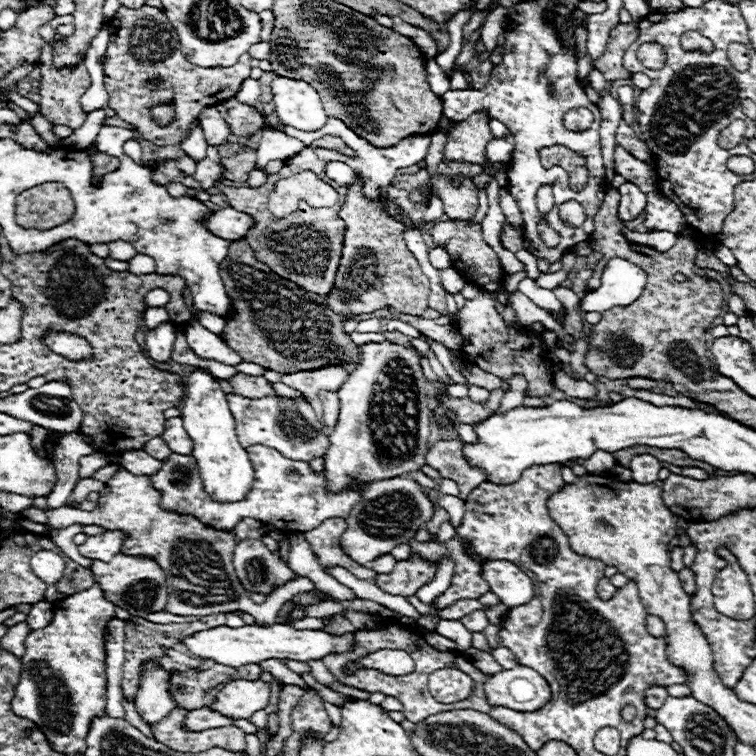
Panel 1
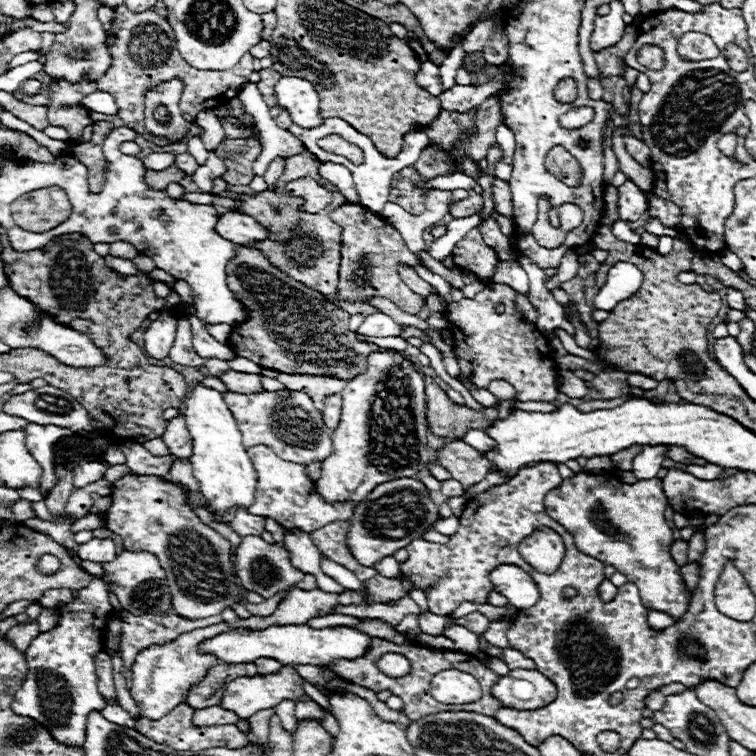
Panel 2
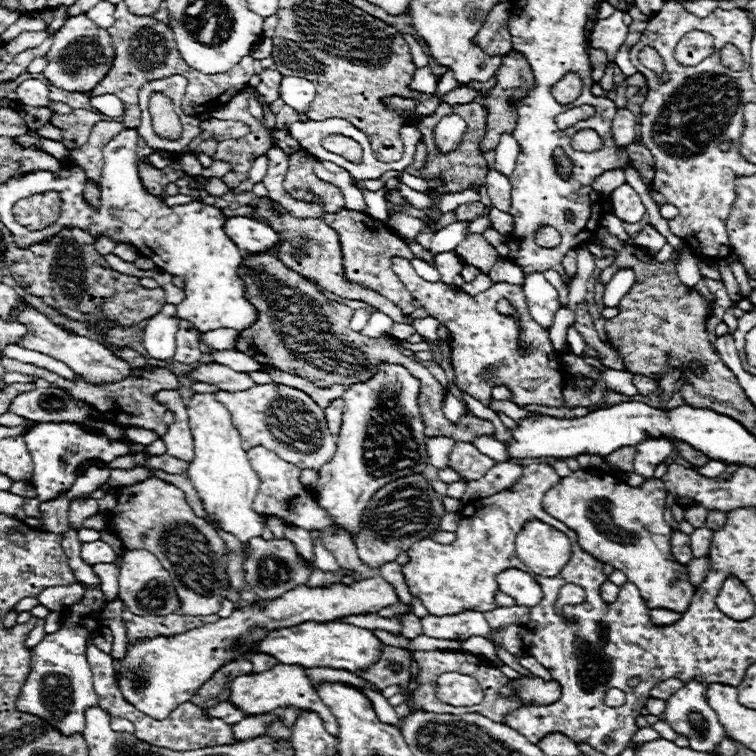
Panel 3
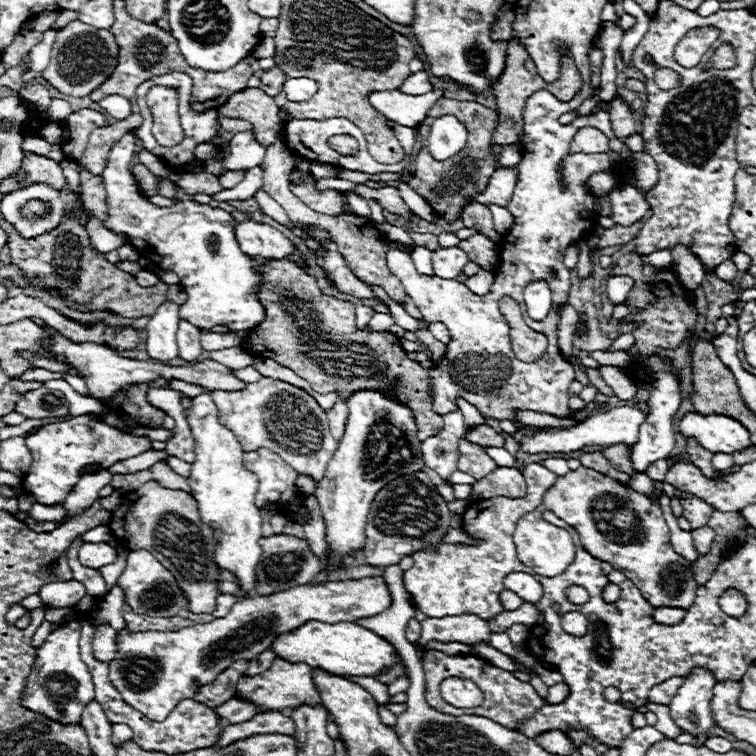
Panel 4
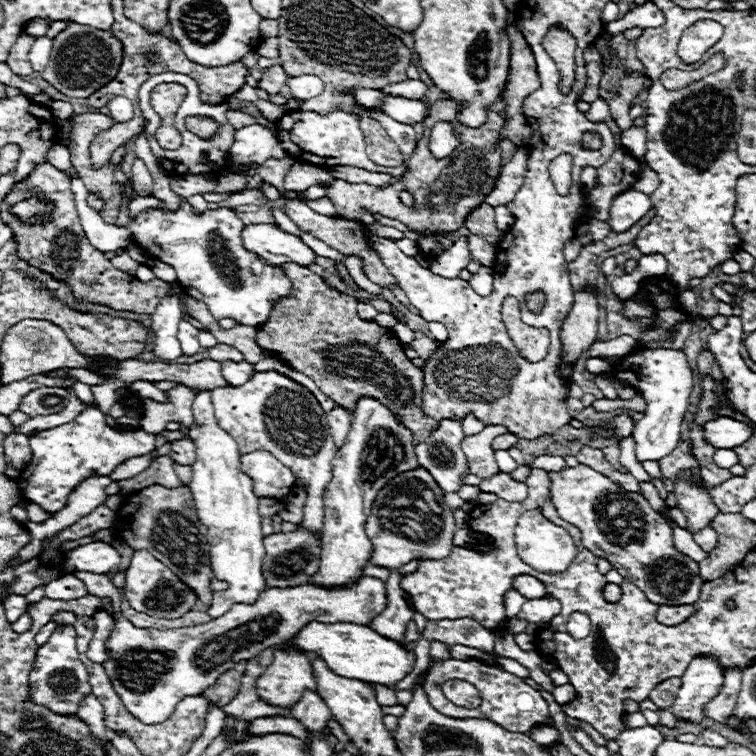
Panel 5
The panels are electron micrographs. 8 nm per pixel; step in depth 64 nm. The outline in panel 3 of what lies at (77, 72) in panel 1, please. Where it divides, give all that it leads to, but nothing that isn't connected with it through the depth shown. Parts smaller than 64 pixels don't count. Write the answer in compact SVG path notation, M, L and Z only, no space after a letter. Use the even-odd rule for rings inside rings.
M72 110L68 114L52 112L52 116L50 116L50 124L64 130L64 144L68 148L82 146L88 140L92 126L100 120L102 118L96 112L94 112L94 120L92 120L92 112L88 112L88 110Z

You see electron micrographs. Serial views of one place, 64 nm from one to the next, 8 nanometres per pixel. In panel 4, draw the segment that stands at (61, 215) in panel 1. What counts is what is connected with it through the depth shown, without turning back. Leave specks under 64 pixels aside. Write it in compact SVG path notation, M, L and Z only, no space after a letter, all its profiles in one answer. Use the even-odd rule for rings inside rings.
M32 200L24 204L24 210L20 214L24 214L24 218L36 218L40 214L44 214L44 210L48 210L48 204L40 202L40 200Z

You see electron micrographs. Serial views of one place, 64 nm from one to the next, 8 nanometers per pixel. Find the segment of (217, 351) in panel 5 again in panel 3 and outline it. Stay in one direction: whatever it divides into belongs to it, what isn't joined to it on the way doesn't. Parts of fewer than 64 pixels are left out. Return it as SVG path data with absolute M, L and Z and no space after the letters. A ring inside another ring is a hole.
M222 350L218 354L212 354L212 360L220 362L220 364L226 364L228 368L240 370L240 372L258 372L258 370L262 370L262 366L256 360L248 358L246 354L238 352L238 350Z

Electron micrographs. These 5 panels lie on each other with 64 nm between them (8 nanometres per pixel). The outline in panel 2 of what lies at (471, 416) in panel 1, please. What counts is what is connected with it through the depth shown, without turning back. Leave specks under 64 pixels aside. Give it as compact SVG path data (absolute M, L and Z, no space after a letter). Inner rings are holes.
M424 376L426 382L426 404L428 404L428 424L430 430L438 436L462 438L468 428L484 430L498 418L498 404L476 412L468 406L454 404L446 392L434 384L430 376Z

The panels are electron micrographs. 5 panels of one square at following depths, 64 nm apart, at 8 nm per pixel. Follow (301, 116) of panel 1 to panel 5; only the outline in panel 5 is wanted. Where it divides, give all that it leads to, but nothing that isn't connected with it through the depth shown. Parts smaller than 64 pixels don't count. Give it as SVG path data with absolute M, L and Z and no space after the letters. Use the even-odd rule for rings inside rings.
M304 74L304 76L290 78L290 80L286 82L286 86L290 88L292 98L298 98L298 100L314 98L314 96L318 96L318 94L324 90L324 84L320 82L320 78L312 76L312 74Z

